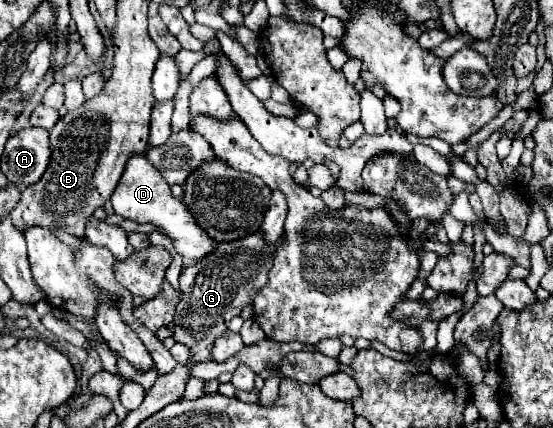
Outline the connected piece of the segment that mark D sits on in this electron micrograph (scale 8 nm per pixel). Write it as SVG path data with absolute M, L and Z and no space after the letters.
M134 154L128 160L126 170L112 194L112 206L114 206L116 214L122 214L130 220L154 222L174 242L176 252L180 256L184 256L188 262L202 258L204 254L212 252L216 246L216 242L194 222L194 218L186 210L186 206L170 194L170 186L164 182L160 172L146 160L144 154Z

